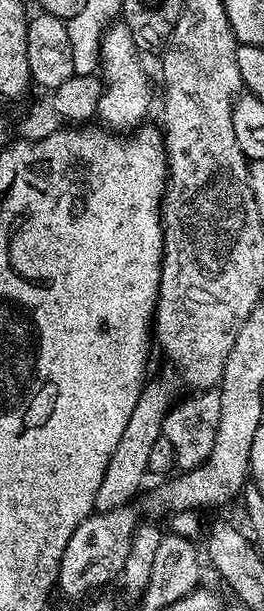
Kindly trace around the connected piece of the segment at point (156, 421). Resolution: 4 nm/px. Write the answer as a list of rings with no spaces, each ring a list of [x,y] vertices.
[[[148,384],[143,394],[137,399],[137,407],[133,407],[133,415],[129,415],[129,423],[117,443],[117,451],[113,451],[113,459],[109,459],[109,467],[105,467],[105,479],[101,479],[101,487],[97,487],[96,510],[100,513],[113,511],[117,507],[128,504],[131,496],[139,489],[143,477],[148,476],[149,454],[153,443],[163,436],[163,421],[167,411],[173,404],[173,398],[167,394],[163,385]]]

